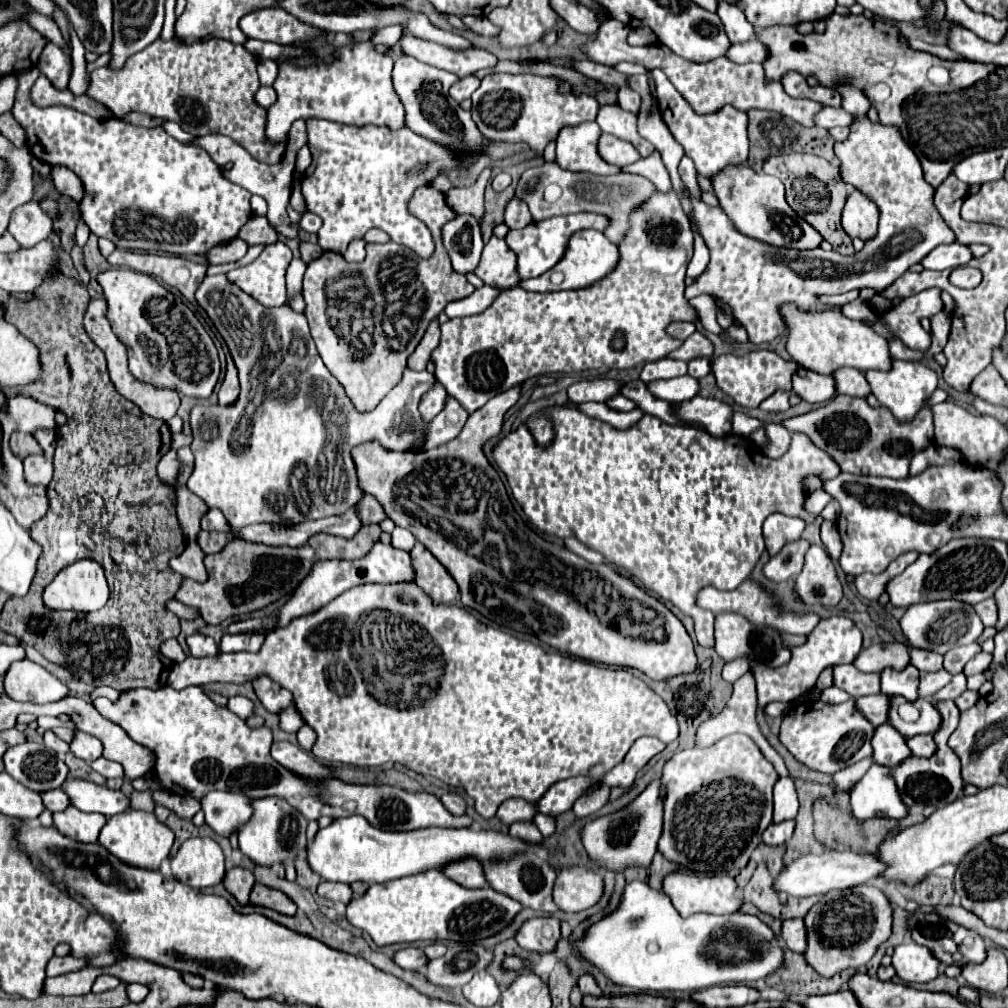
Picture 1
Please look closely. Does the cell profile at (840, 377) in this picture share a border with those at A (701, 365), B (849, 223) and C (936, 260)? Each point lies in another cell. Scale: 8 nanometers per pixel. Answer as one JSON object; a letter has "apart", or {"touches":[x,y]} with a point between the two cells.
{"A":"apart","B":"apart","C":"apart"}

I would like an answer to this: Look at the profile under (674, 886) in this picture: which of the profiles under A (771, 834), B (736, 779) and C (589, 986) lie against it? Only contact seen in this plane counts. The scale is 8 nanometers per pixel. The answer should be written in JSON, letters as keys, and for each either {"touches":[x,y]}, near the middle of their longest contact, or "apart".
{"A":"apart","B":{"touches":[708,871]},"C":"apart"}

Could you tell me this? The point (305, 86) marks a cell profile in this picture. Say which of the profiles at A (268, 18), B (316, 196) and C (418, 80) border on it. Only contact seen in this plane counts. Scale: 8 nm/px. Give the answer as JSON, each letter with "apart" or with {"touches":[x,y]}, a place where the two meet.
{"A":{"touches":[310,38]},"B":{"touches":[354,125]},"C":{"touches":[396,94]}}

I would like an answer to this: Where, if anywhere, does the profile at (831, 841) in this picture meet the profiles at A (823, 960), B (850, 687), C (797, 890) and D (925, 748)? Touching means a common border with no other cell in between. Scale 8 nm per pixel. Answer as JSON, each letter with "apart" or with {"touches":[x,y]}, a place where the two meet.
{"A":"apart","B":"apart","C":{"touches":[847,848]},"D":"apart"}

